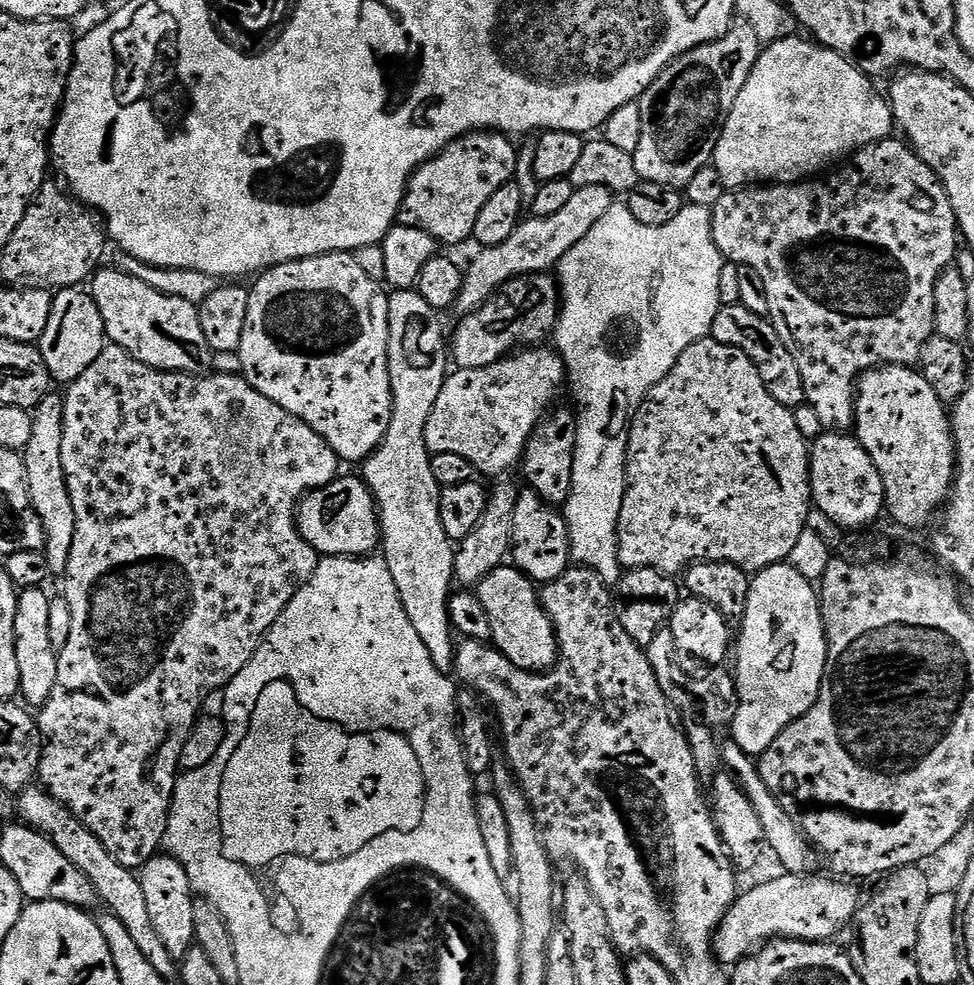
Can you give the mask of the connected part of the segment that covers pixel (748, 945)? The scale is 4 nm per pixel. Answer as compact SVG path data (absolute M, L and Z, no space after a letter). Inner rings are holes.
M779 874L773 880L764 880L761 884L756 884L753 886L749 892L741 891L737 895L736 901L733 902L732 908L724 915L724 921L720 923L718 929L718 952L721 957L728 956L729 965L735 966L740 963L741 960L753 955L757 950L764 947L769 940L779 940L781 938L785 940L819 940L821 942L831 941L836 938L836 935L847 926L848 923L855 921L858 916L858 909L862 904L862 896L859 896L854 889L851 888L851 883L841 882L839 879L831 878L832 880L827 880L826 877L820 876L821 874Z

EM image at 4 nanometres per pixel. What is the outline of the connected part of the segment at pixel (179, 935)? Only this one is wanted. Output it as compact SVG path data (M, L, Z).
M157 854L146 862L138 872L142 882L142 895L146 898L146 910L156 931L162 938L165 950L172 955L173 961L179 962L196 943L194 934L194 902L197 897L192 891L192 883L186 870L171 854Z

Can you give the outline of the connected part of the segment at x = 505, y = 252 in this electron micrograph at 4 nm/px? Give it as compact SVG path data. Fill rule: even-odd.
M586 186L577 188L572 193L570 202L558 214L550 214L550 218L532 216L525 219L502 242L502 246L494 246L477 251L472 265L467 265L464 273L462 294L456 299L455 311L460 314L476 312L489 298L500 291L507 280L515 280L517 276L535 276L555 269L560 259L571 250L610 210L614 203L614 193L606 190L606 186Z

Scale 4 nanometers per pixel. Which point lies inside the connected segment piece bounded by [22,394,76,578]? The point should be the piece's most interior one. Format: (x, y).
(42, 456)

